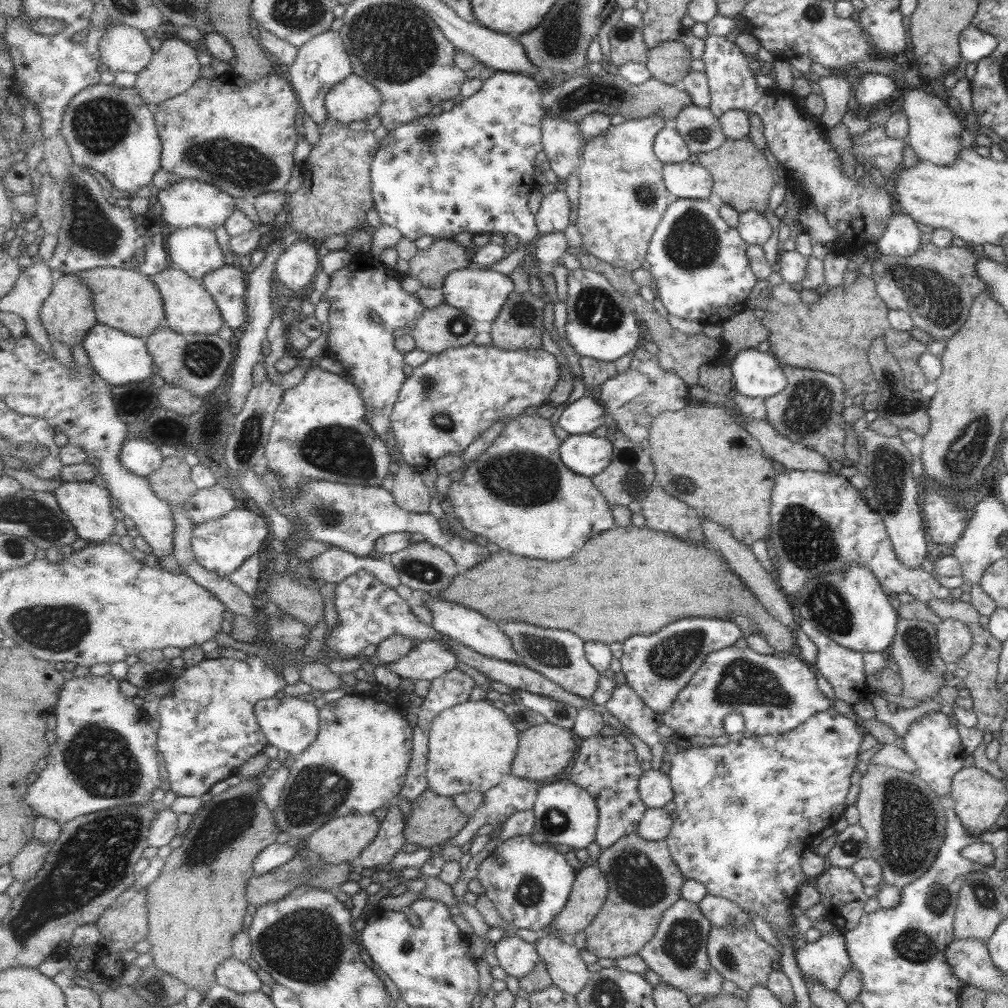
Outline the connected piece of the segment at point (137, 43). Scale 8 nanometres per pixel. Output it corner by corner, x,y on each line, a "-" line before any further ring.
128,24
107,29
100,42
101,60
112,74
117,71
141,73
152,63
154,55
145,32

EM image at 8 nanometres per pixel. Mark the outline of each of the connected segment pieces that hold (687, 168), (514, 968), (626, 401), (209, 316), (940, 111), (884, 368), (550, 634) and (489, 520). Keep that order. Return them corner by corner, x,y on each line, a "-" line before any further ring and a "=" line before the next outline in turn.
692,160
664,166
666,187
677,198
713,200
713,178
708,169
=
506,933
496,944
496,954
500,967
513,977
529,976
541,961
534,944
521,940
513,933
=
643,346
637,348
627,372
607,379
597,389
597,398
605,407
609,419
641,449
650,449
650,429
659,414
678,412
690,405
690,386
675,372
661,368
659,358
=
171,265
165,271
149,276
149,278
157,283
157,287
163,295
169,328
178,333
215,335
219,334
219,330
223,326
226,326
224,316
217,306
216,300
212,297
212,293
204,287
201,281
189,276
189,273
=
905,88
901,94
900,110
907,117
907,134
905,142
911,146
918,160
927,160
937,166
949,166
957,160
957,152
962,146
959,143
961,122
953,115
954,110
937,96
919,90
919,88
=
875,336
871,344
865,349
865,353
880,395
876,406
878,417
883,418
887,423
893,424
899,431
910,430
917,437
923,437
930,426
928,416
929,399
923,398
919,391
905,388
902,372
893,355
887,352
883,337
=
505,622
501,628
509,636
509,640
512,640
515,652
523,658
525,665
547,676
563,690
592,700
599,685
601,672
586,657
586,642
581,636
569,630
543,628
529,622
=
534,412
515,417
485,454
463,469
463,477
449,485
446,499
464,528
513,554
539,560
565,560
583,548
587,540
616,527
611,505
592,478
572,472
560,458
562,436
557,435
557,425

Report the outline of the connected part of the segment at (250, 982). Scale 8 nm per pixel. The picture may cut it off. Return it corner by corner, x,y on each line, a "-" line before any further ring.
233,957
217,967
216,978
217,983
227,985
239,993
257,992
263,986
263,980
257,976
257,972
249,964

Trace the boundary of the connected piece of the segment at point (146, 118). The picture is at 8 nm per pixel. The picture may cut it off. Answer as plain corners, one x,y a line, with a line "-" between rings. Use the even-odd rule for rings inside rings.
97,83
79,92
65,111
61,133
65,135
74,163
102,173
115,188
132,196
141,186
153,186
157,171
162,168
163,144
151,105
141,97
137,87
124,88
115,83

